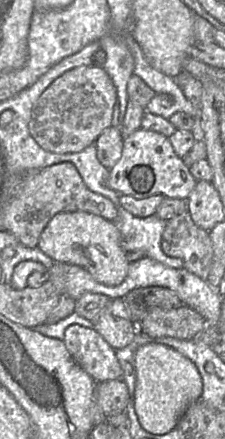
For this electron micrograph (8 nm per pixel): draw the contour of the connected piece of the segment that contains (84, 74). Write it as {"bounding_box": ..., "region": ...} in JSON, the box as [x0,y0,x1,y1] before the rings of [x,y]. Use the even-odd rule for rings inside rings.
{"bounding_box":[28,67,116,152],"region":[[[76,67],[52,82],[38,98],[28,125],[29,133],[46,151],[80,152],[111,126],[116,100],[116,87],[103,67]]]}

